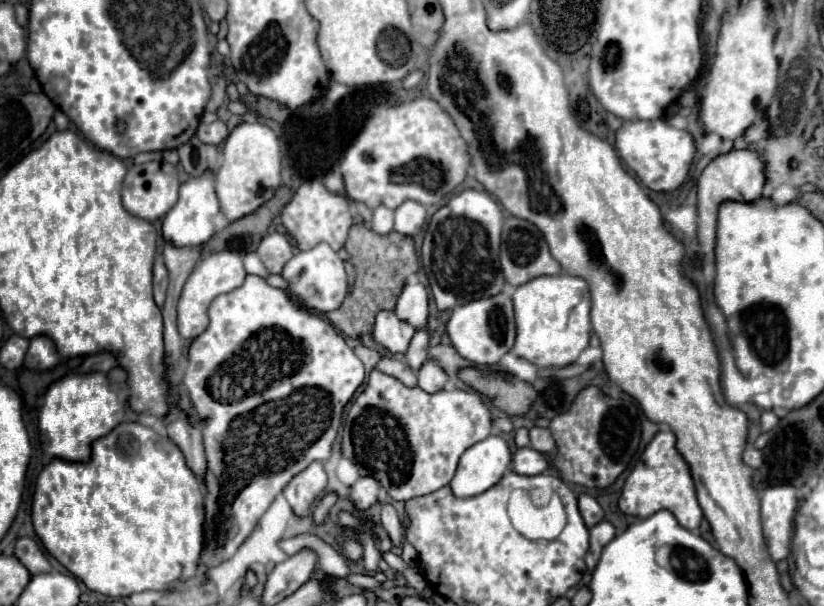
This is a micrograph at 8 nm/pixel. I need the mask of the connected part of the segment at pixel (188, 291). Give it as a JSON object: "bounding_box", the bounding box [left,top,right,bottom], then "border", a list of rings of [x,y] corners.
{"bounding_box":[177,252,247,340],"border":[[[213,252],[213,254],[205,256],[195,266],[195,270],[189,274],[189,278],[183,286],[183,292],[179,296],[179,302],[177,302],[177,328],[179,328],[179,334],[183,338],[189,338],[189,340],[199,336],[207,328],[207,308],[209,308],[209,304],[219,294],[225,294],[225,292],[231,292],[231,290],[239,288],[243,284],[245,276],[247,276],[247,272],[243,268],[241,254],[237,254],[237,252]]]}

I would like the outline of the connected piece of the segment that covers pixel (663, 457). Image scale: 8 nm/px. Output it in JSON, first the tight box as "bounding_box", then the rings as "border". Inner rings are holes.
{"bounding_box":[619,432,703,530],"border":[[[657,432],[653,440],[647,444],[639,462],[635,464],[635,468],[625,480],[625,486],[619,498],[619,510],[631,516],[639,516],[639,518],[647,518],[659,510],[669,510],[683,528],[687,530],[699,528],[703,514],[697,504],[689,466],[683,462],[679,452],[675,450],[673,432]]]}

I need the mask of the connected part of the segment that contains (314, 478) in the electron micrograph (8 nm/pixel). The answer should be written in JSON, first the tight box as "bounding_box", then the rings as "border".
{"bounding_box":[283,462,327,518],"border":[[[313,462],[307,466],[307,470],[299,472],[283,490],[283,496],[287,498],[291,510],[295,516],[305,518],[311,512],[311,506],[315,500],[325,492],[327,488],[327,474],[321,462]]]}

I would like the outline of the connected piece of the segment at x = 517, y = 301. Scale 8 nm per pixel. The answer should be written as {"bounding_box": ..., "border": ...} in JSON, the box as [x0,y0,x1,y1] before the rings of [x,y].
{"bounding_box":[513,276,591,366],"border":[[[539,276],[513,292],[517,340],[513,354],[535,366],[567,366],[589,346],[591,296],[587,282],[577,276]]]}

